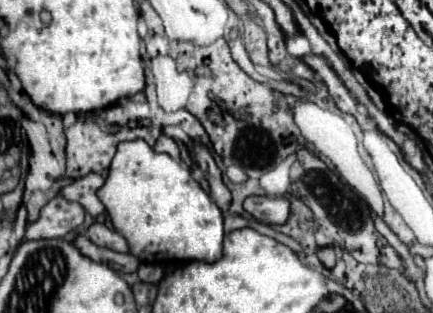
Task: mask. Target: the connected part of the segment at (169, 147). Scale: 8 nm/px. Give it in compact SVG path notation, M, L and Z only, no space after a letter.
M160 135L160 139L158 139L156 145L154 145L154 151L156 151L156 153L166 153L166 155L170 155L174 161L180 161L178 145L174 143L174 139L170 139L170 137L166 137L166 135Z

